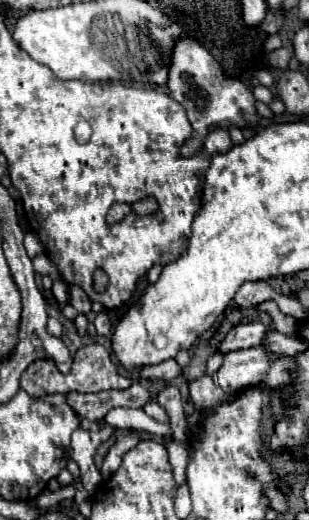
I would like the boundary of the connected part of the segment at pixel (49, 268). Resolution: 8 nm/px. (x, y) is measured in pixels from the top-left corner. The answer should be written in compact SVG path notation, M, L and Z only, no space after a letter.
M40 254L40 256L36 256L36 258L32 260L32 264L34 264L34 270L36 270L36 272L40 272L40 274L48 274L52 280L62 280L62 276L60 276L56 264L54 264L48 256Z

